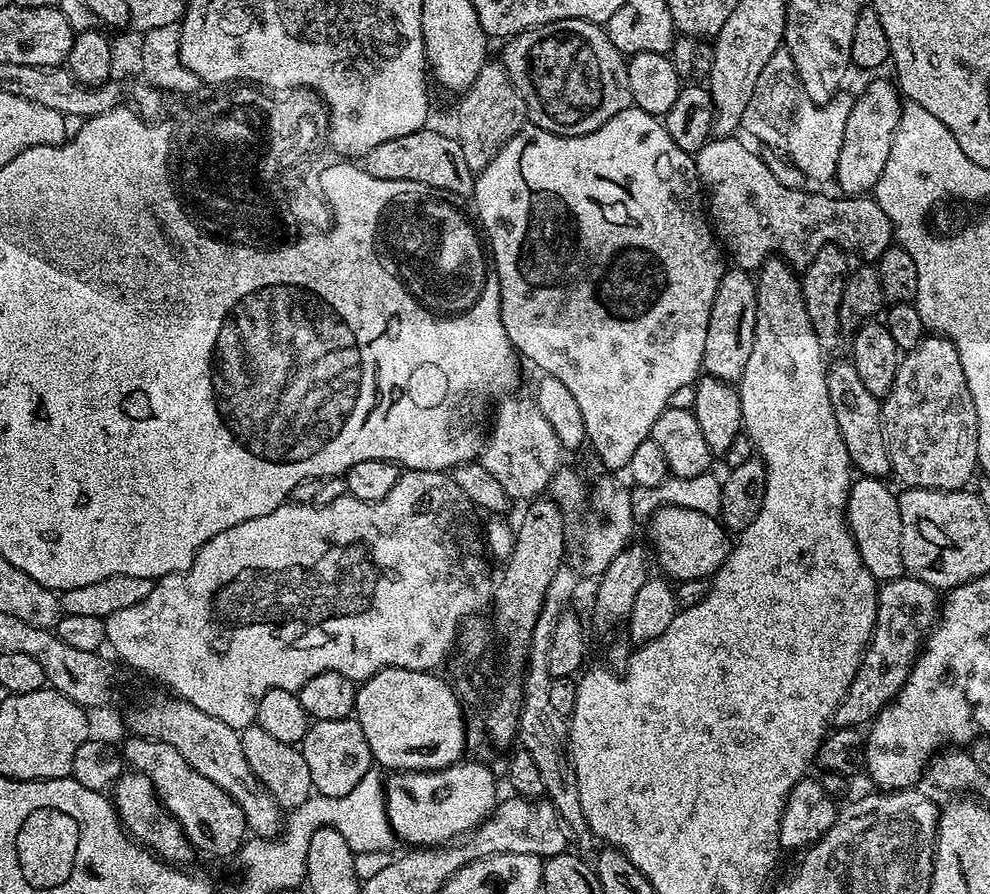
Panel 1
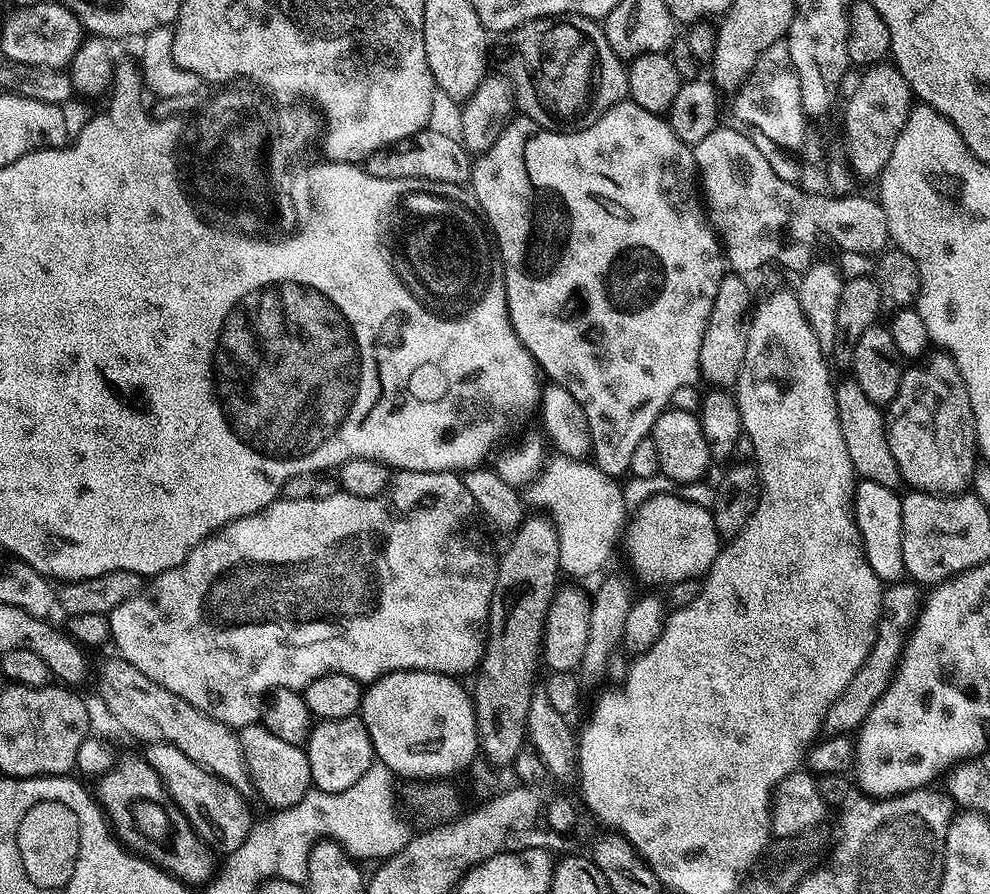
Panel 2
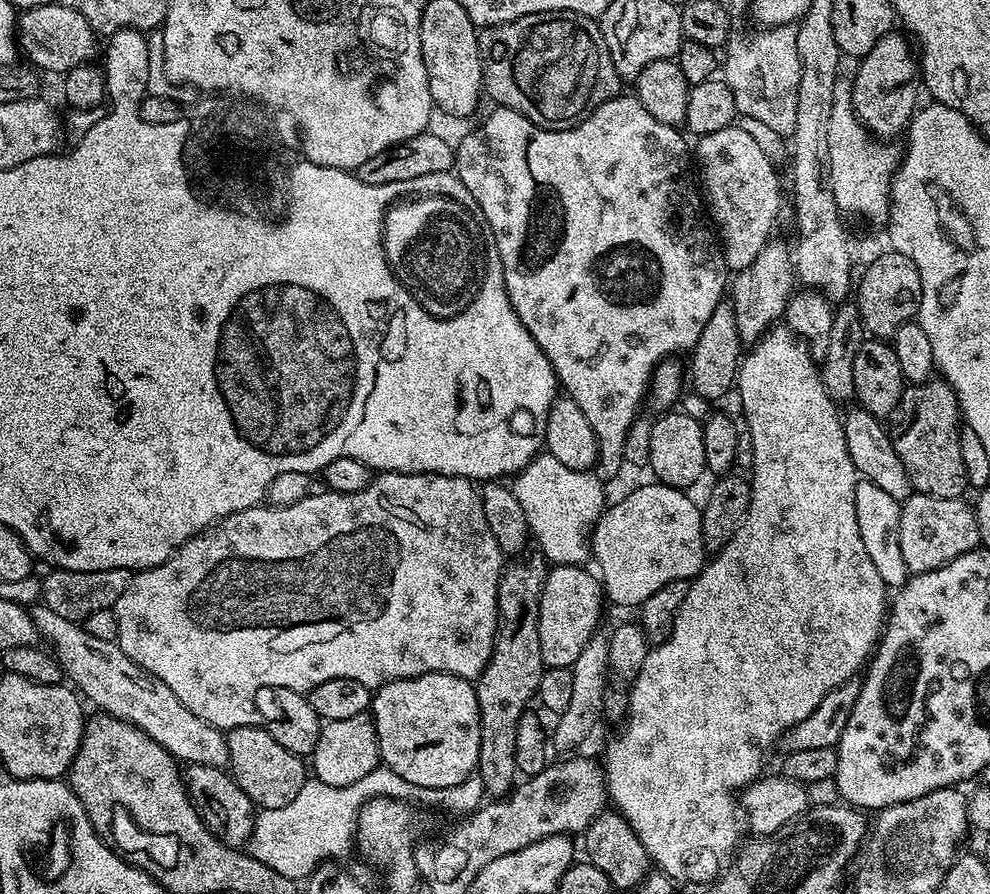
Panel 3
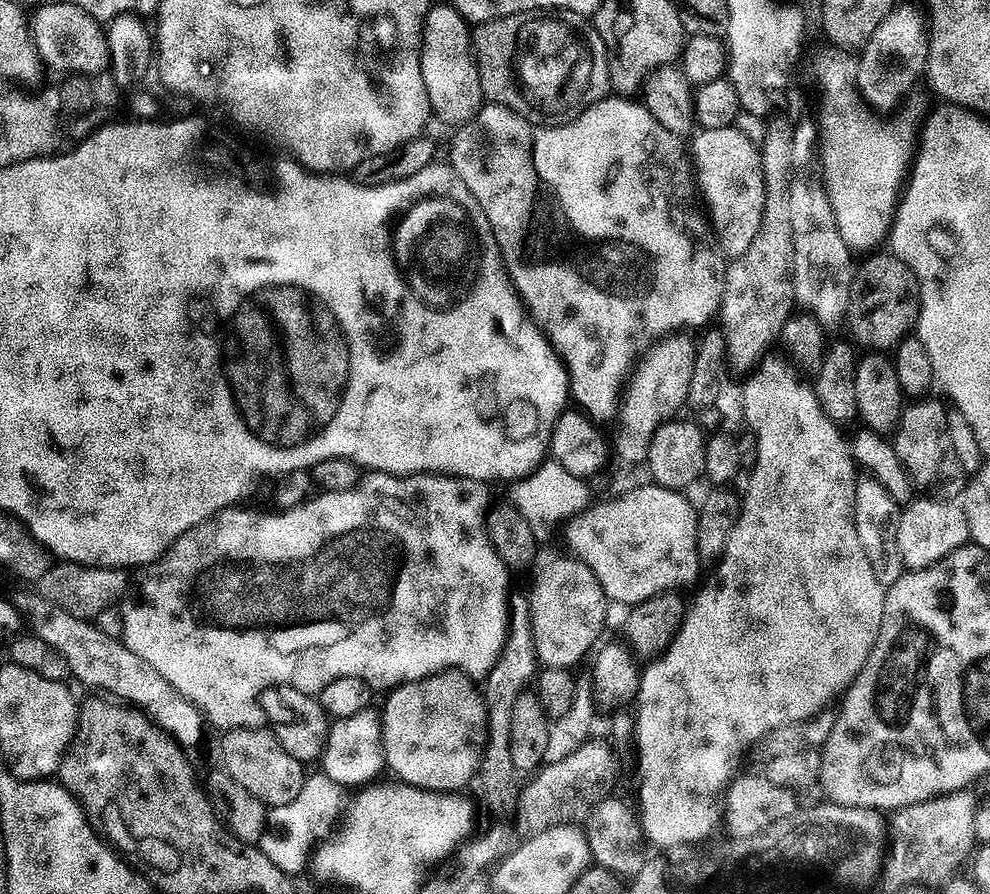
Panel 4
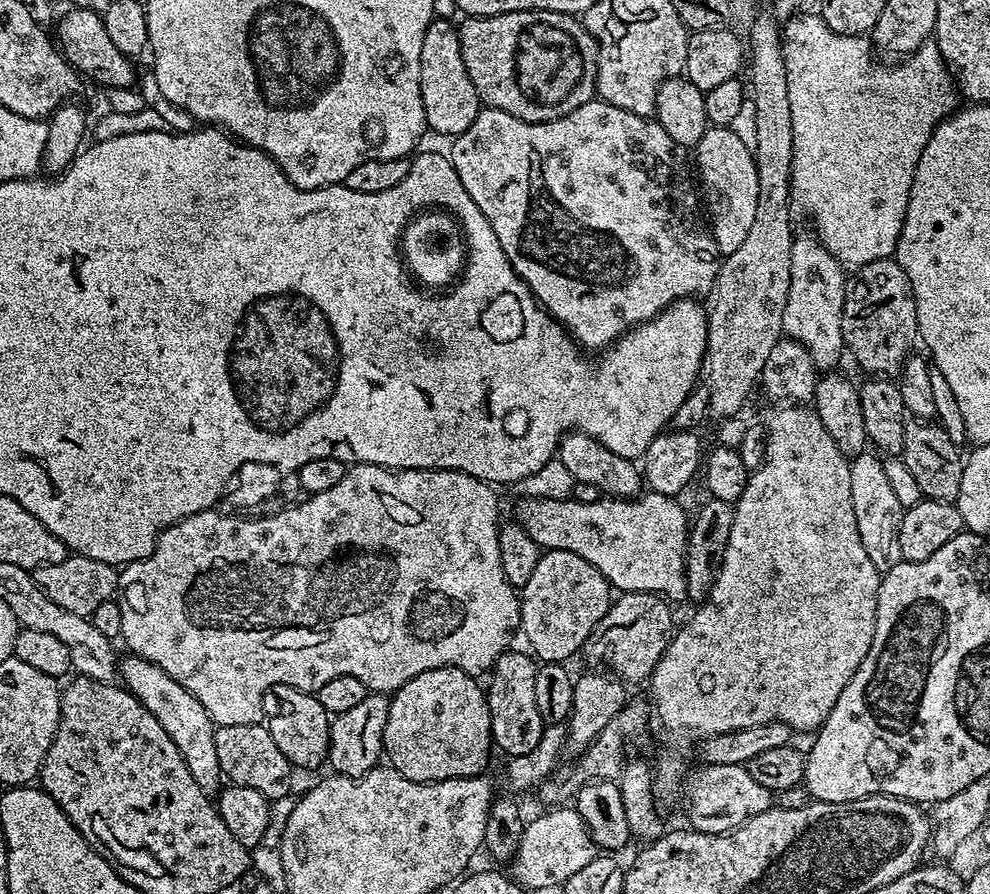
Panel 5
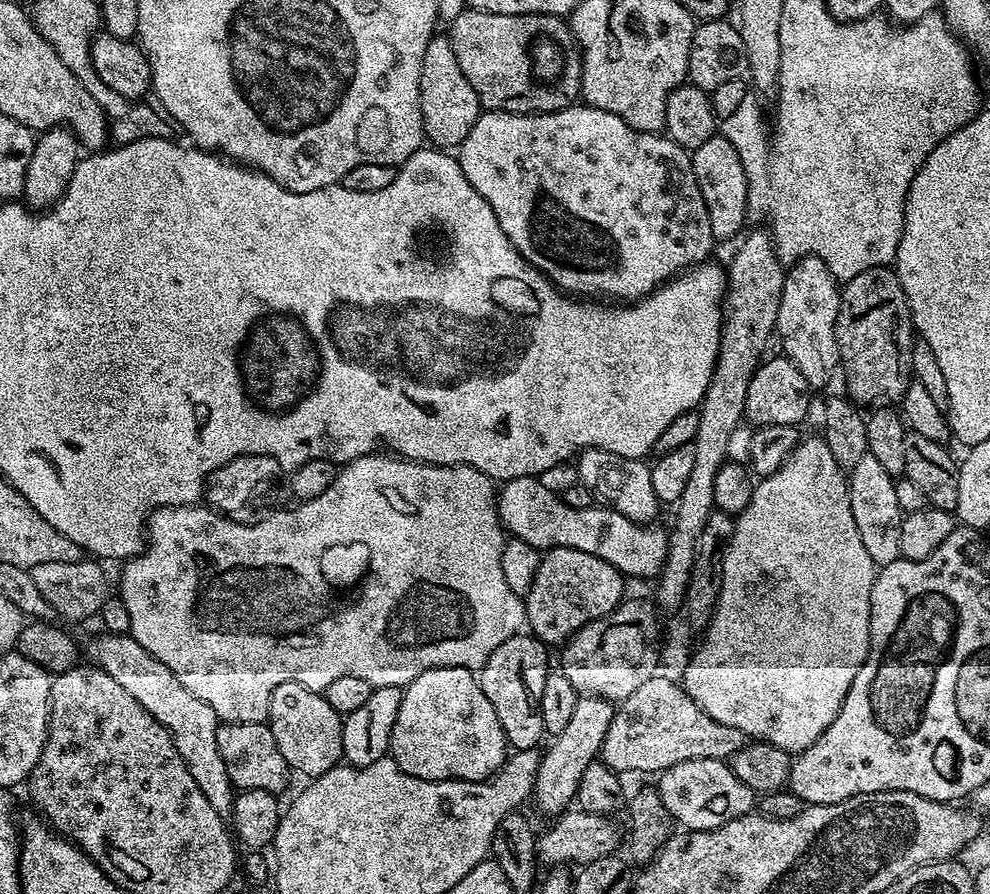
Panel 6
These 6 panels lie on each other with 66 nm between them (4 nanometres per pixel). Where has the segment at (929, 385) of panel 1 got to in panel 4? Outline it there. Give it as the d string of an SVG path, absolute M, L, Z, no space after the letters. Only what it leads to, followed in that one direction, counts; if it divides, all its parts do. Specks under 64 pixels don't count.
M920 398L905 407L894 433L896 453L913 485L924 491L921 493L932 498L956 498L963 493L966 469L958 462L954 446L950 446L950 434L946 434L948 408L932 399Z

